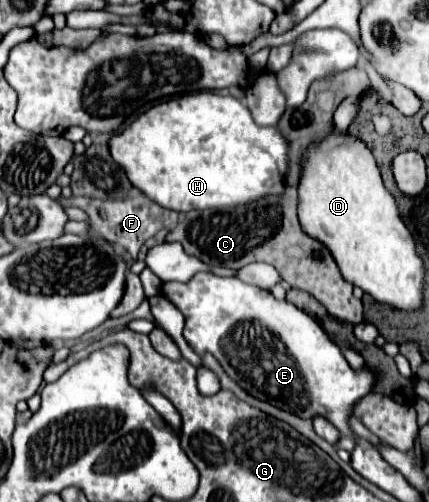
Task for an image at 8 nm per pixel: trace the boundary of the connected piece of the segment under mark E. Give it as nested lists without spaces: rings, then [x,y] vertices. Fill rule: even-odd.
[[[196,273],[188,283],[176,283],[176,281],[164,283],[164,285],[162,285],[162,293],[182,311],[182,315],[184,315],[184,319],[186,319],[184,339],[186,339],[198,353],[210,351],[210,353],[222,363],[222,367],[226,369],[226,373],[228,373],[230,377],[238,379],[238,383],[242,383],[242,387],[244,387],[250,395],[254,395],[254,397],[258,397],[258,399],[264,399],[264,401],[270,401],[272,405],[276,405],[276,407],[280,407],[280,409],[286,409],[286,411],[290,411],[290,413],[294,413],[294,415],[300,415],[302,419],[312,419],[312,417],[316,417],[316,415],[322,415],[322,417],[326,417],[334,427],[348,427],[348,419],[350,419],[350,409],[352,409],[352,405],[354,405],[360,397],[364,397],[366,393],[370,393],[370,391],[374,389],[376,373],[374,373],[370,367],[352,369],[352,367],[348,365],[348,361],[344,359],[340,347],[328,337],[328,333],[318,325],[318,321],[316,321],[312,315],[308,315],[306,311],[294,307],[294,305],[288,303],[288,301],[278,301],[278,299],[274,299],[272,293],[266,291],[266,289],[260,289],[260,287],[256,287],[256,285],[242,283],[242,281],[236,279],[236,277],[216,277],[216,275],[212,275],[212,273]]]

